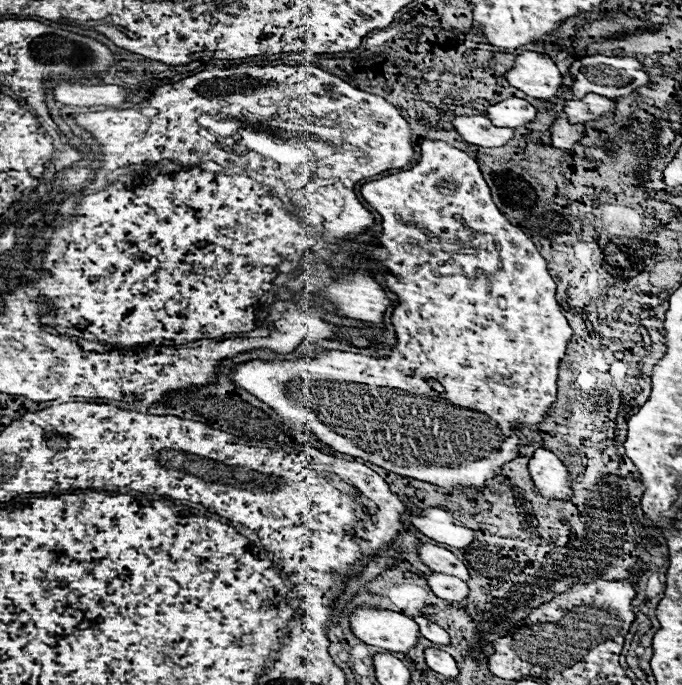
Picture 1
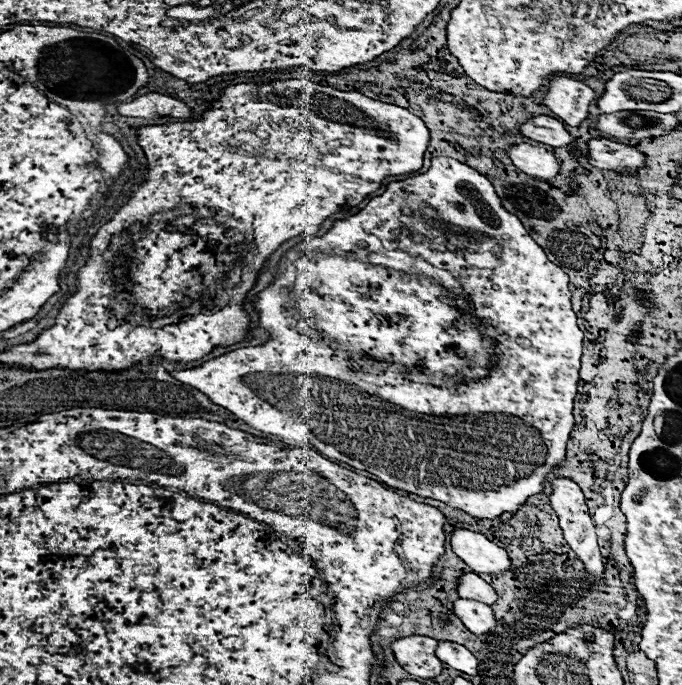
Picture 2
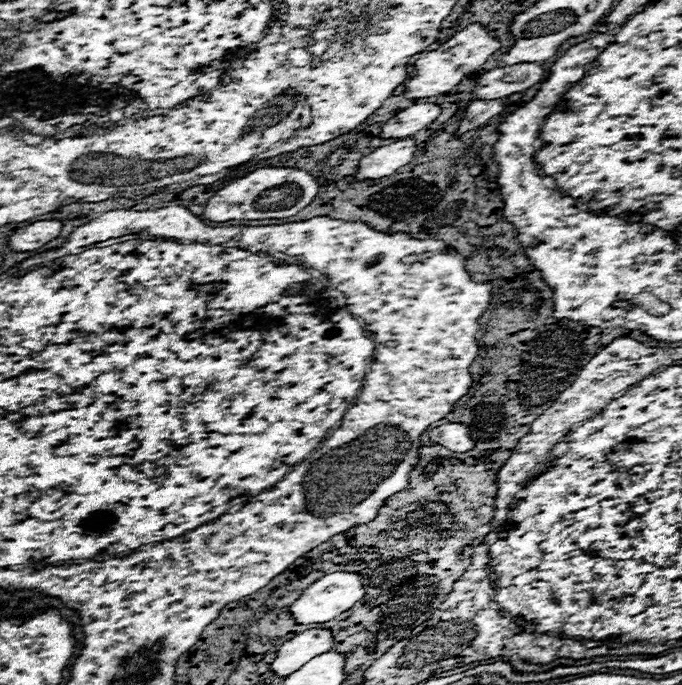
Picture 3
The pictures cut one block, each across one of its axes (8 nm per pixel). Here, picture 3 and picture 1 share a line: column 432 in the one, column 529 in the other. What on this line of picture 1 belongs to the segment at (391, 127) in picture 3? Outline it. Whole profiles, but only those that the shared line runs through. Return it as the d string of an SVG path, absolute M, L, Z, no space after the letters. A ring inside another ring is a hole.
M506 98L494 106L486 108L486 116L492 120L496 126L506 126L506 128L518 128L526 122L532 122L536 116L534 106L530 106L522 98Z

